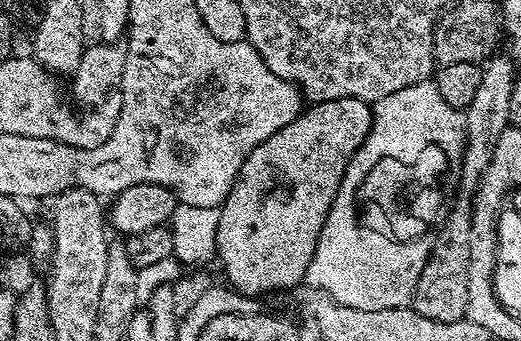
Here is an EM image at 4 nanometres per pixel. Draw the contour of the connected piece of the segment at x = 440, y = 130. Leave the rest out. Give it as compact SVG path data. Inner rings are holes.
M436 82L407 85L395 93L387 93L387 97L376 103L381 106L379 129L382 133L387 133L384 136L385 143L383 139L383 146L380 148L384 155L401 157L401 153L411 155L411 151L419 153L431 147L449 147L452 159L460 160L465 142L465 116L458 108L441 98Z

